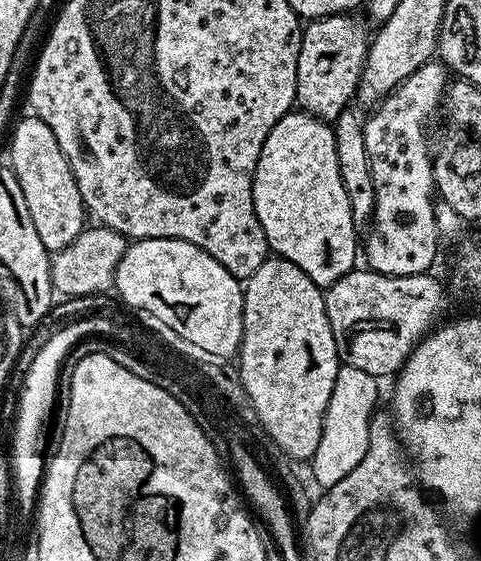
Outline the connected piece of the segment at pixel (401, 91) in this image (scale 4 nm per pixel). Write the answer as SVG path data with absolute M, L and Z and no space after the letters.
M443 63L422 65L402 85L376 104L363 120L366 153L374 185L371 224L362 239L362 259L383 275L406 277L431 272L436 259L437 193L432 172L433 148L428 148L427 119L439 112L450 72Z

